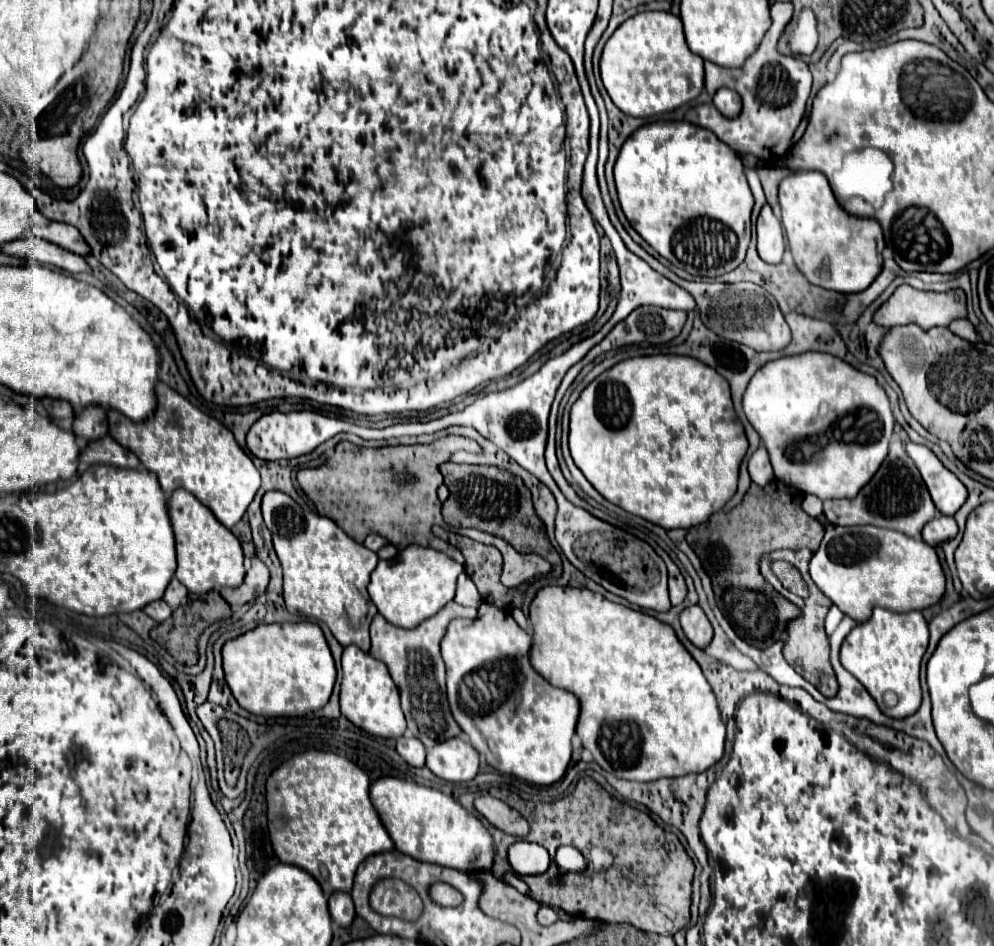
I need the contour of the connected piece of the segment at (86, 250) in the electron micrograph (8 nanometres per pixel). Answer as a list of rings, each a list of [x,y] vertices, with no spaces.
[[[48,222],[46,226],[40,226],[38,236],[42,236],[44,240],[48,242],[54,242],[74,254],[80,254],[80,256],[88,256],[90,254],[90,246],[86,244],[86,240],[82,240],[82,234],[78,232],[78,228],[70,226],[70,224],[64,224],[64,222]]]

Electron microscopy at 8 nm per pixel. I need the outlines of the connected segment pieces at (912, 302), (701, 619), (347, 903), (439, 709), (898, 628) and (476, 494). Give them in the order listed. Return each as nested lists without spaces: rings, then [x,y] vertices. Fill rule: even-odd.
[[[902,284],[894,290],[894,294],[876,310],[874,322],[886,328],[904,326],[904,324],[918,324],[920,328],[932,326],[948,326],[952,320],[966,318],[966,294],[964,290],[950,290],[950,292],[922,292],[908,284]]]
[[[690,606],[680,614],[680,624],[684,634],[690,642],[694,642],[698,648],[706,648],[712,640],[712,624],[702,612],[700,606]]]
[[[334,892],[328,900],[330,916],[338,926],[350,926],[354,920],[354,902],[352,896],[346,892]]]
[[[448,602],[438,614],[430,616],[428,620],[424,620],[420,626],[412,630],[404,630],[404,628],[390,624],[382,614],[376,614],[372,620],[370,654],[388,666],[390,676],[400,690],[402,712],[408,722],[408,734],[416,736],[426,746],[426,750],[430,750],[434,744],[440,744],[448,738],[462,734],[460,726],[456,724],[448,708],[446,674],[444,674],[444,660],[440,656],[440,640],[450,620],[474,618],[474,616],[476,616],[476,608],[464,608],[456,602]]]
[[[874,608],[874,614],[868,622],[858,624],[842,642],[840,648],[840,662],[842,666],[854,674],[856,680],[860,680],[864,684],[864,688],[870,692],[870,696],[876,700],[876,704],[880,706],[880,710],[890,716],[890,718],[906,718],[910,714],[914,714],[920,704],[922,704],[922,688],[920,688],[920,662],[922,656],[928,648],[928,624],[924,620],[924,616],[920,612],[908,612],[908,614],[896,614],[884,608]],[[886,692],[894,692],[898,696],[896,706],[888,708],[884,704],[884,694]]]
[[[444,462],[440,466],[444,484],[450,490],[448,500],[442,506],[442,516],[448,526],[454,528],[476,528],[494,536],[502,536],[518,552],[532,552],[546,558],[552,568],[560,568],[560,556],[552,548],[542,520],[538,520],[528,488],[520,478],[496,466],[472,466],[472,464],[454,464]]]

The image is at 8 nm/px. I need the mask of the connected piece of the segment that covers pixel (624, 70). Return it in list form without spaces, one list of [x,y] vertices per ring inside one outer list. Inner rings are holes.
[[[640,12],[616,28],[602,50],[600,76],[612,102],[628,116],[648,118],[662,112],[672,112],[678,106],[694,100],[704,90],[704,60],[690,52],[682,32],[682,20],[670,12]]]

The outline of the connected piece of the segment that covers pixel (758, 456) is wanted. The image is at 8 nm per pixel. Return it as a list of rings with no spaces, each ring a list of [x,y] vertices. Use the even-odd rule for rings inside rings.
[[[760,446],[748,460],[748,472],[752,476],[752,482],[756,482],[758,486],[766,486],[772,478],[774,478],[774,472],[772,472],[772,464],[770,464],[770,458],[768,458],[768,452],[764,446]]]

